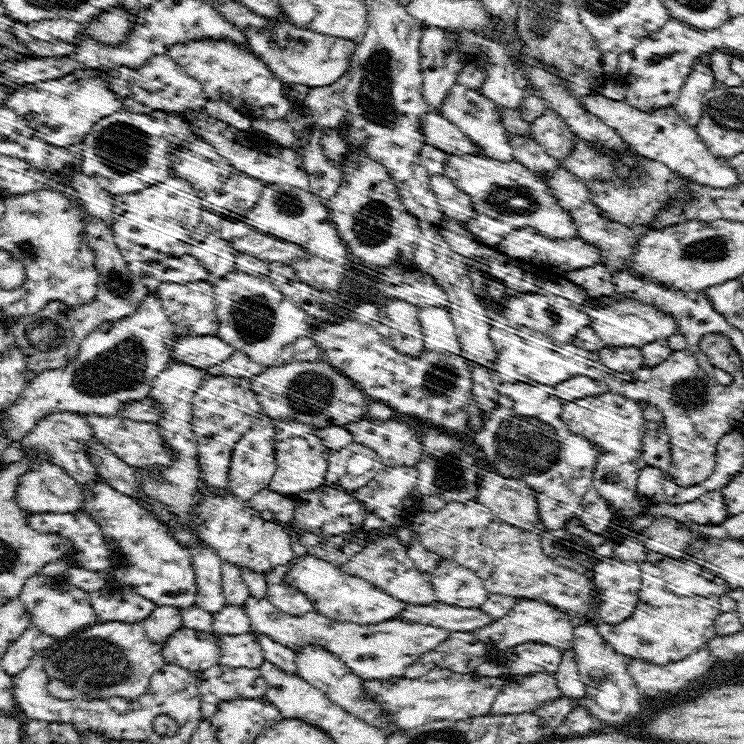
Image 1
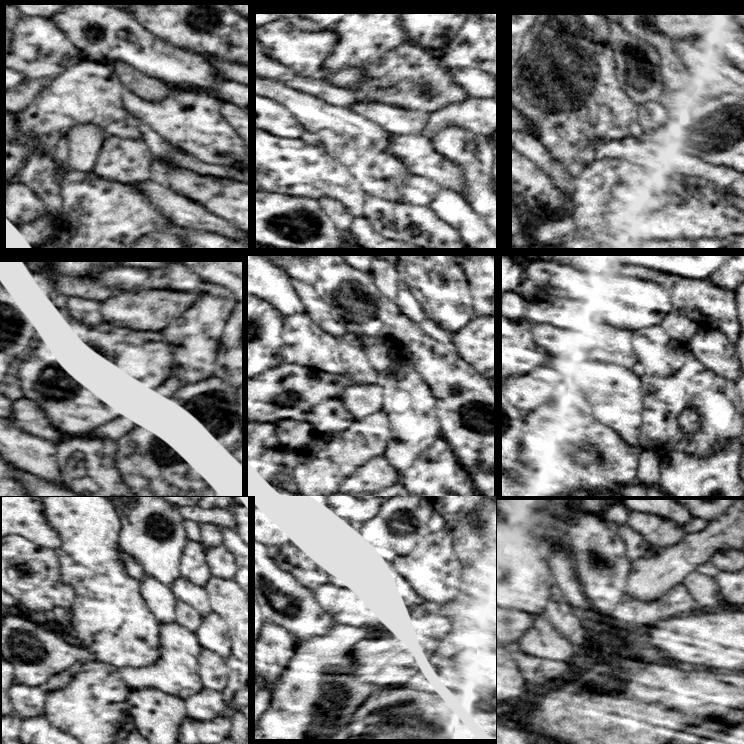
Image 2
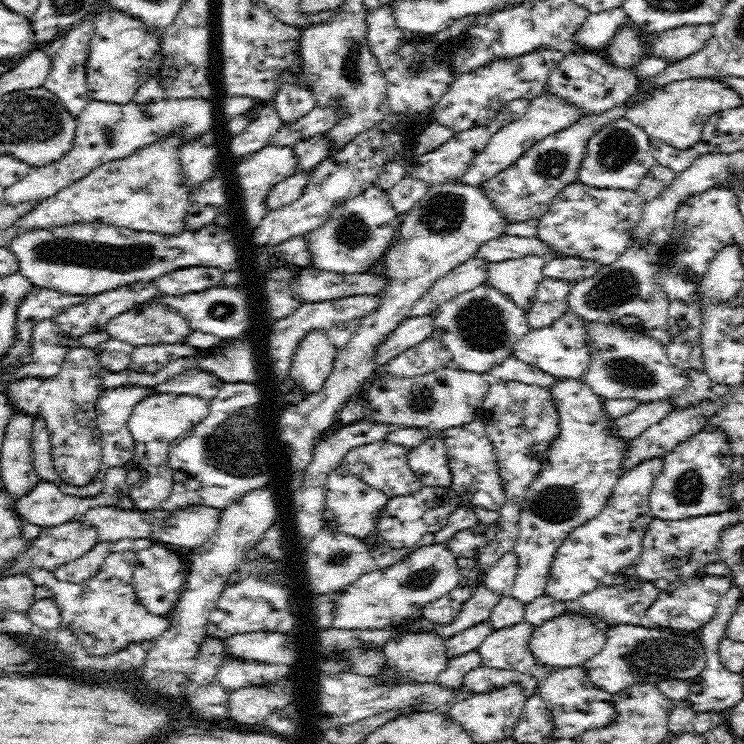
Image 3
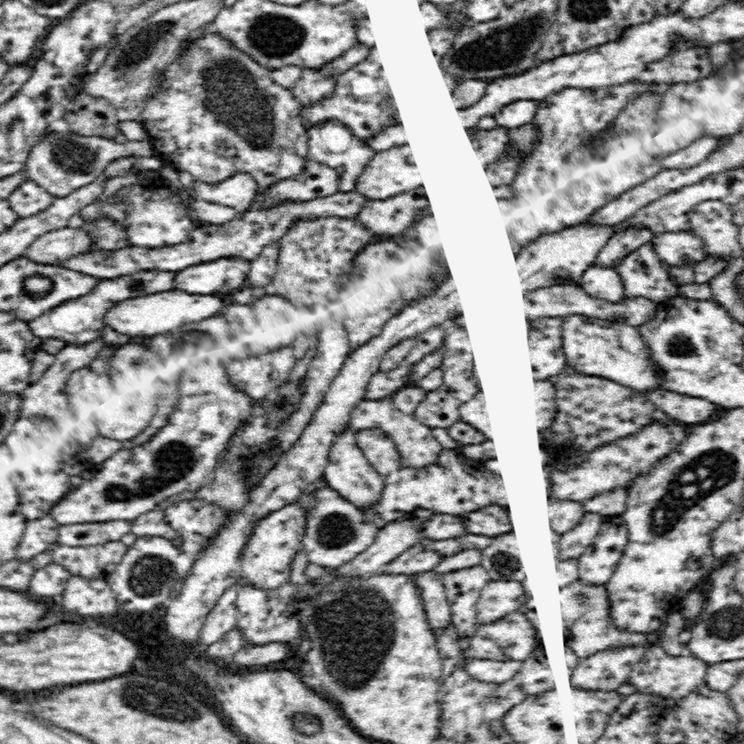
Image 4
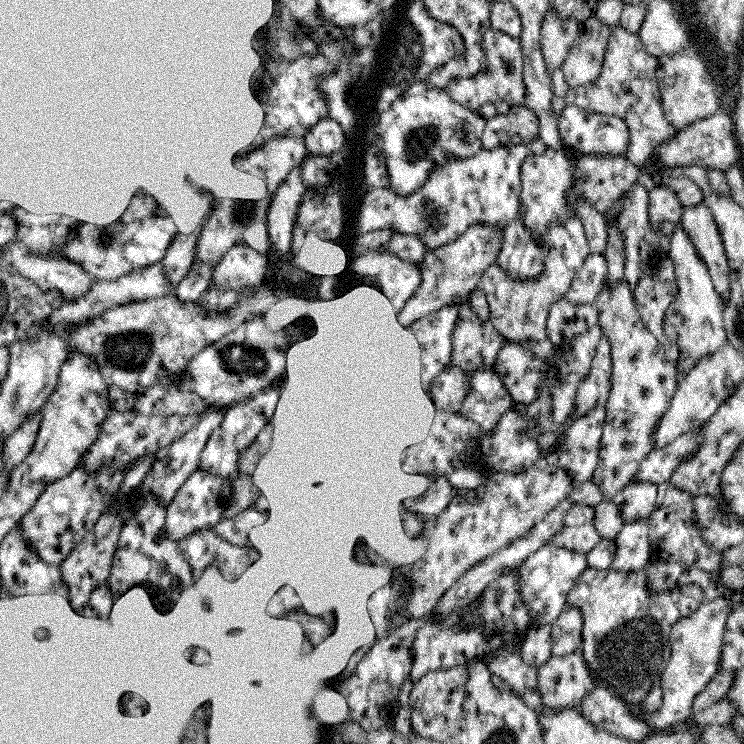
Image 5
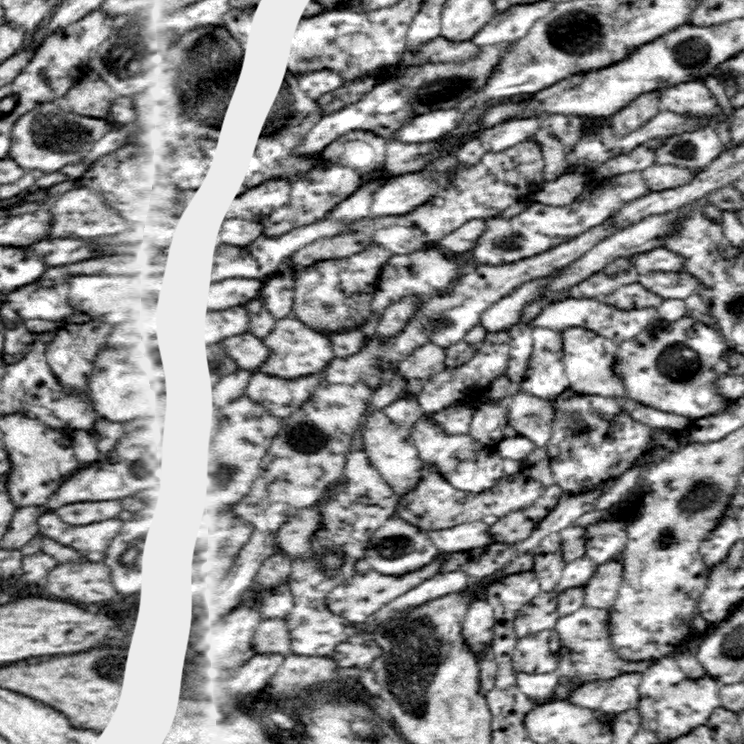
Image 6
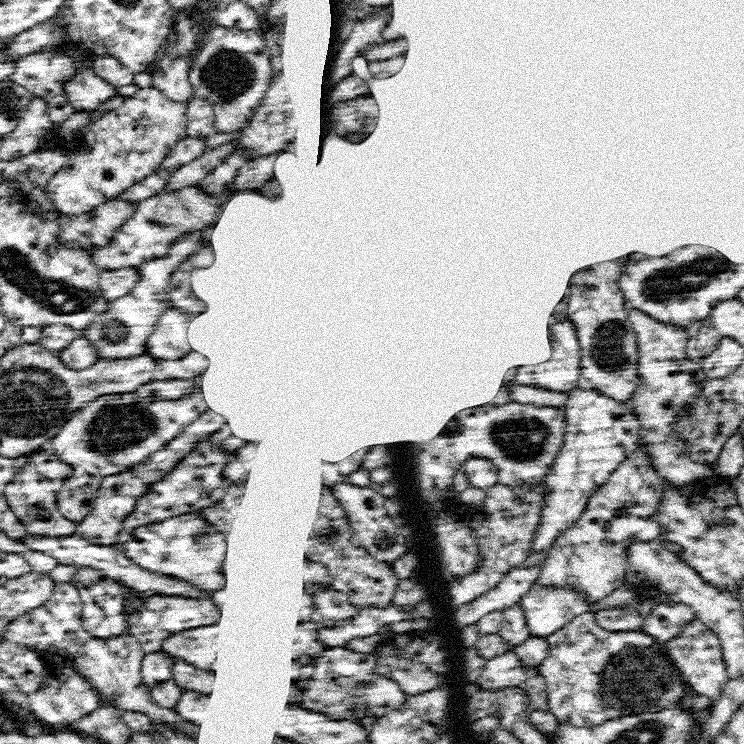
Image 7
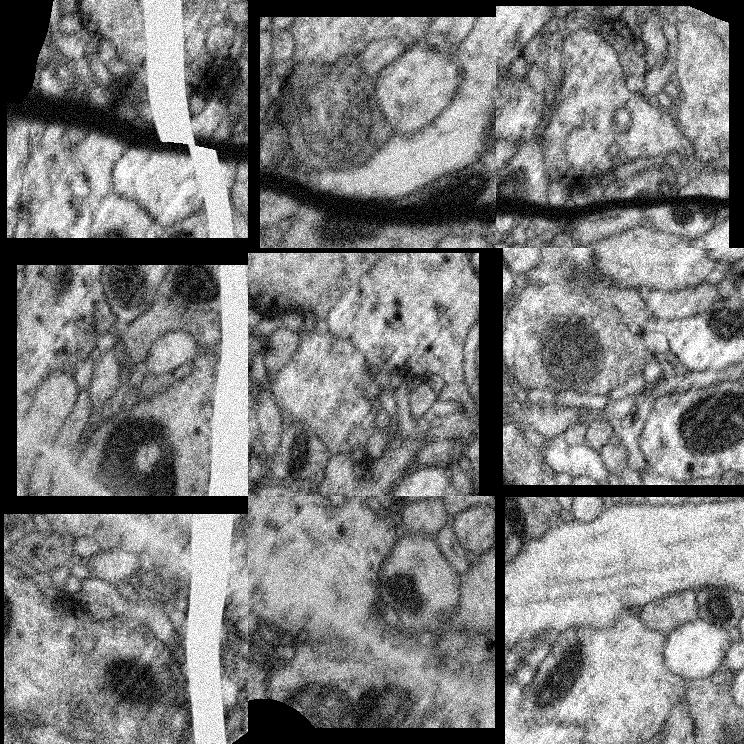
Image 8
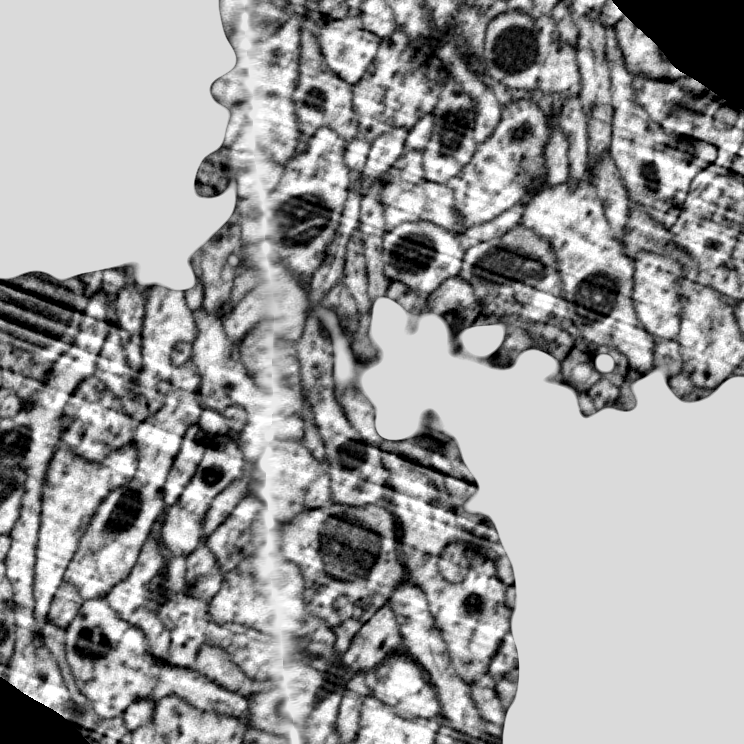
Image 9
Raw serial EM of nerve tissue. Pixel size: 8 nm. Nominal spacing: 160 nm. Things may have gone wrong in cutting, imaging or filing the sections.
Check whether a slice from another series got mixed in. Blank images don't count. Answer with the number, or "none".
8

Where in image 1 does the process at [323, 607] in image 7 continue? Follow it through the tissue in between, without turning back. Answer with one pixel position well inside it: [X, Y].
[373, 651]

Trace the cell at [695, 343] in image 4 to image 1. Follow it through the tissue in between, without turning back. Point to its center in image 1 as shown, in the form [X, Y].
[198, 352]

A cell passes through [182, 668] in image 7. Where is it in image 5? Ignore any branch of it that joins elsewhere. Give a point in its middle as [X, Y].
[695, 321]

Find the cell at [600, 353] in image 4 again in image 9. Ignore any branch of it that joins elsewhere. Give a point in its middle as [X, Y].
[403, 202]

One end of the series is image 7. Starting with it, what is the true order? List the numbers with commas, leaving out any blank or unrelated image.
7, 5, 1, 3, 9, 2, 6, 4

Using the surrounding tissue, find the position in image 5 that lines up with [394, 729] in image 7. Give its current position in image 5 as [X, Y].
[727, 355]

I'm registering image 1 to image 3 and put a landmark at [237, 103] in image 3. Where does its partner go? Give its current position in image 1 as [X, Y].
[482, 101]

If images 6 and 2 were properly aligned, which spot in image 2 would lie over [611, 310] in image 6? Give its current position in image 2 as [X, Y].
[154, 303]

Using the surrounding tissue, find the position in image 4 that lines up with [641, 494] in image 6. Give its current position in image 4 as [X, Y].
[641, 476]

